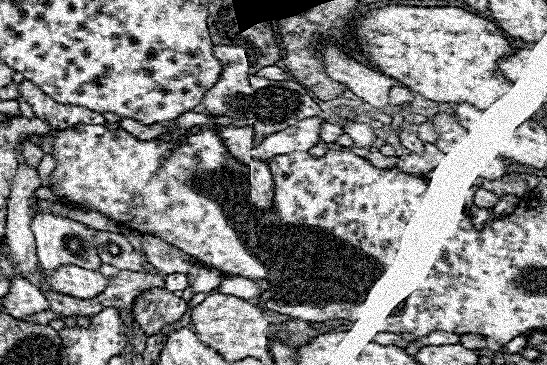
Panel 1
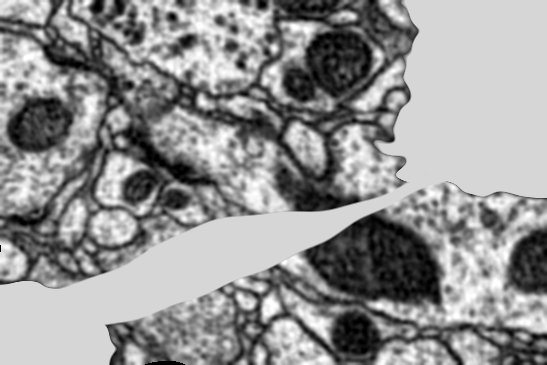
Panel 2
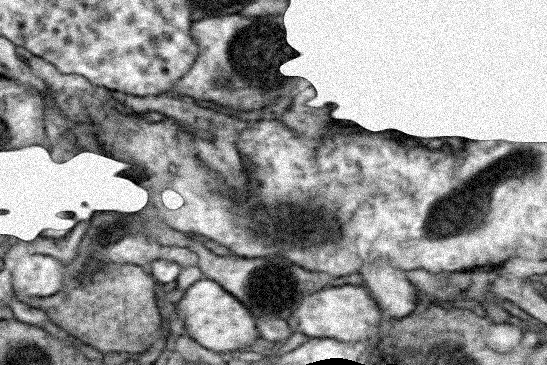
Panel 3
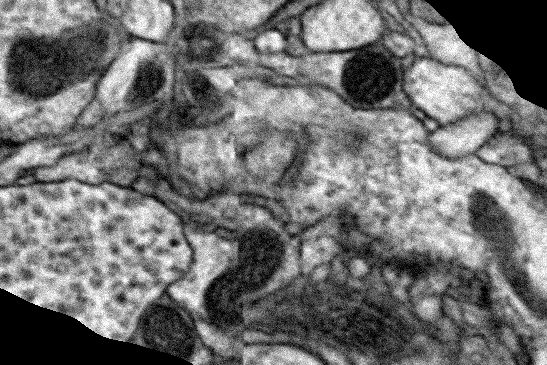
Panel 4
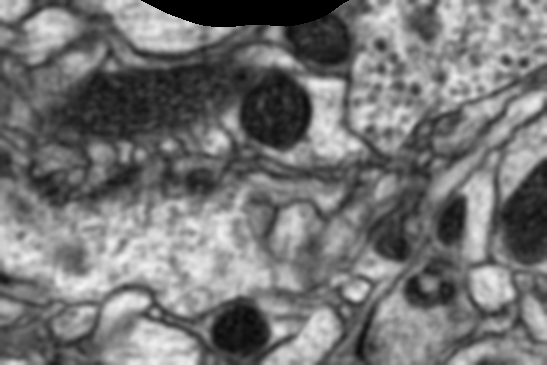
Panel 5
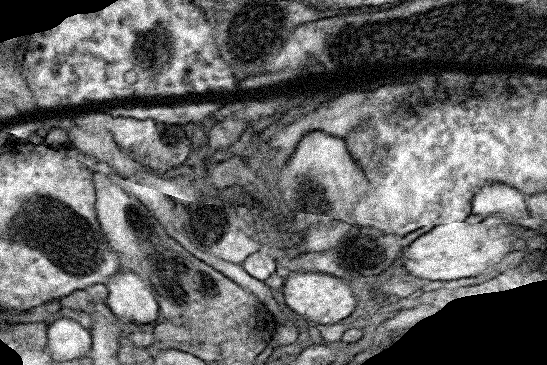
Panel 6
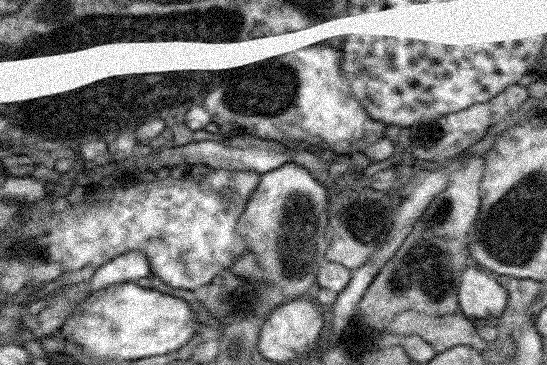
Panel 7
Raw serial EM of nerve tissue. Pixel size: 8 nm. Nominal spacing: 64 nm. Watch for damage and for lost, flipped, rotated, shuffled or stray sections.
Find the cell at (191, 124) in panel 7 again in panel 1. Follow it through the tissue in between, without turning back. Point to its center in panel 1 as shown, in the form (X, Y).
(329, 131)

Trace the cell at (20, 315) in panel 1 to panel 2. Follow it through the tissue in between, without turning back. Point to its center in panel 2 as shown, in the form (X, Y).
(87, 267)

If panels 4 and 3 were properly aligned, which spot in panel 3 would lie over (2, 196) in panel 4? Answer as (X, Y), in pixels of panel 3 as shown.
(9, 29)

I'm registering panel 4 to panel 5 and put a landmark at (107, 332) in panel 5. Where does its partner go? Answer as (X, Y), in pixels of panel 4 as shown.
(480, 127)

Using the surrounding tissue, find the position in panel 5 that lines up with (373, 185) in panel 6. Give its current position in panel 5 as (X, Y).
(252, 254)

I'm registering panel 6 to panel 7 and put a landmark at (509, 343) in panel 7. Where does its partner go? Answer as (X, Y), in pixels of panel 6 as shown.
(124, 352)

